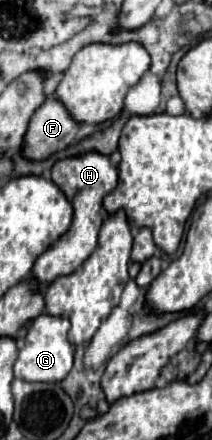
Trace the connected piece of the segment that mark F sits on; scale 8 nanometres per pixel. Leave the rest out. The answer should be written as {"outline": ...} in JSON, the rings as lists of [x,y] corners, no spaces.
{"outline":[[[51,96],[29,122],[23,154],[31,160],[45,160],[53,152],[73,144],[79,128],[81,124],[69,114],[57,96]]]}

